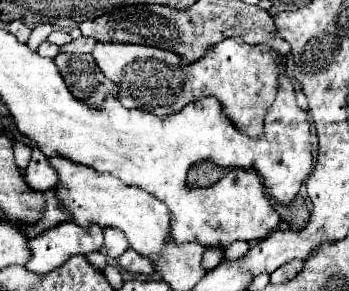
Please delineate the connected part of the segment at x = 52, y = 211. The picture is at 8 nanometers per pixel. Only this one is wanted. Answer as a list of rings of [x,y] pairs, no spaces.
[[[45,192],[45,200],[47,200],[47,208],[45,214],[41,218],[41,222],[37,222],[37,232],[41,234],[41,230],[49,228],[49,226],[57,226],[57,222],[65,222],[69,220],[69,214],[65,214],[61,208],[57,208],[57,198],[53,198],[53,192]]]

